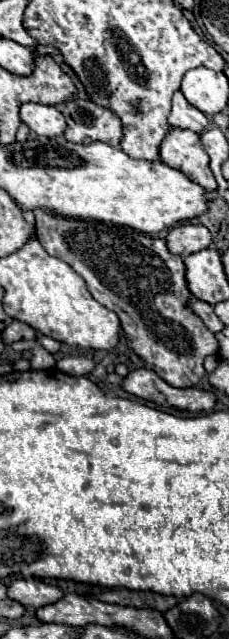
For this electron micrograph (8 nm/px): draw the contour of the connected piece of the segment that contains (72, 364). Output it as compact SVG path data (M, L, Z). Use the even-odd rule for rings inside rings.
M63 357L57 361L57 369L67 375L87 375L95 369L95 363L89 357Z

